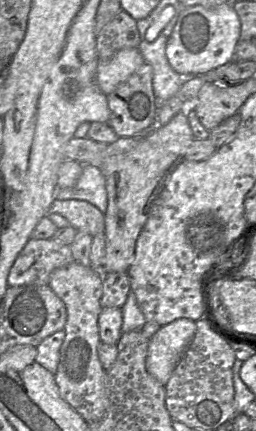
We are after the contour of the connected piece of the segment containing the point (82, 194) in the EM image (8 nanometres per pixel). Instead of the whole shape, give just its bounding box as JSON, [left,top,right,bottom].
[56,165,108,214]

